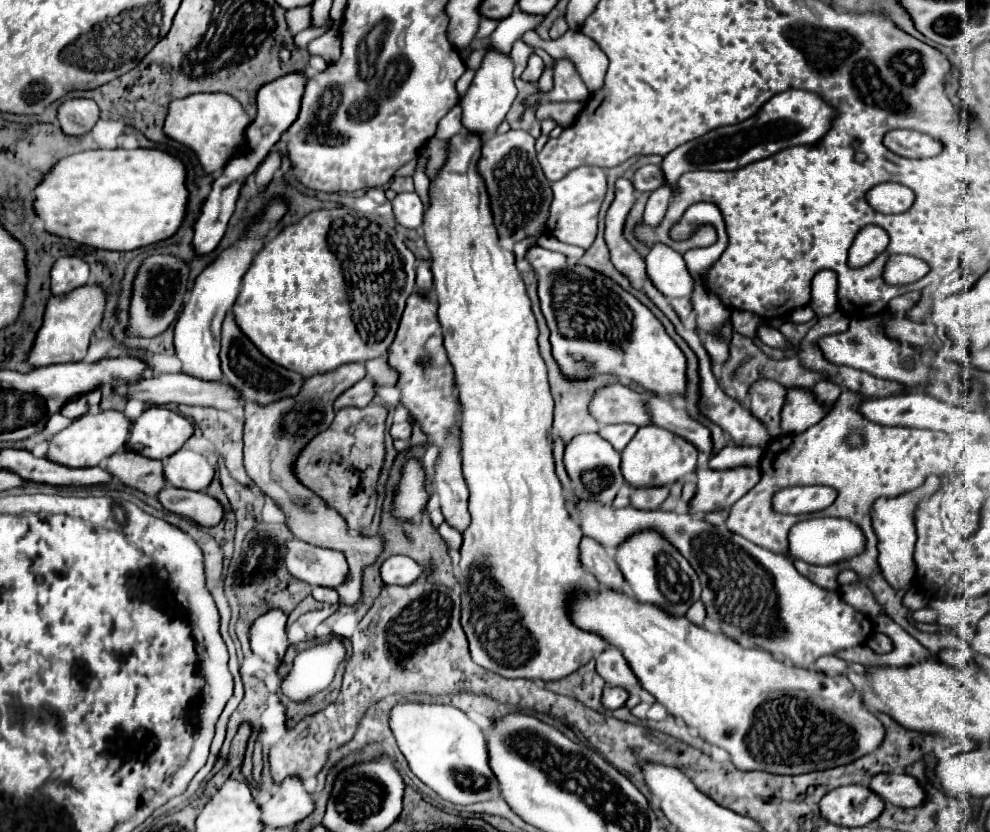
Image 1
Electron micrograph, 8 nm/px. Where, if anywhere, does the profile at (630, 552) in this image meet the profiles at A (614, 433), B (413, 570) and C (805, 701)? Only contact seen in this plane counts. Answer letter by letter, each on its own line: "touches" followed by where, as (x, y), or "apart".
A: apart
B: apart
C: touches (656, 605)

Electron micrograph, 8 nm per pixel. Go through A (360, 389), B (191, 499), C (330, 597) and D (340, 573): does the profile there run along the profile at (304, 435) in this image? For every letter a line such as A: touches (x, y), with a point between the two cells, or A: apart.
A: touches (345, 390)
B: apart
C: touches (338, 595)
D: touches (332, 550)

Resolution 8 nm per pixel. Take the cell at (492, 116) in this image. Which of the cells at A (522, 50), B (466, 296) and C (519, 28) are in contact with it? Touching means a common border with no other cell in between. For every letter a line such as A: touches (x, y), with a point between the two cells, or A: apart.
A: touches (512, 66)
B: touches (473, 133)
C: touches (495, 50)

